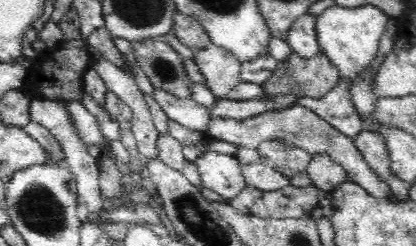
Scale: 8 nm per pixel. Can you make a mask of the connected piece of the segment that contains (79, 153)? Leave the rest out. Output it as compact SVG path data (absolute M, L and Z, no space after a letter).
M33 97L30 105L32 121L41 123L56 137L57 142L63 148L67 156L67 167L76 176L76 187L78 188L78 204L84 206L91 216L99 213L104 208L100 187L101 168L98 159L94 159L87 152L87 145L81 139L75 124L73 123L67 103L55 99Z

